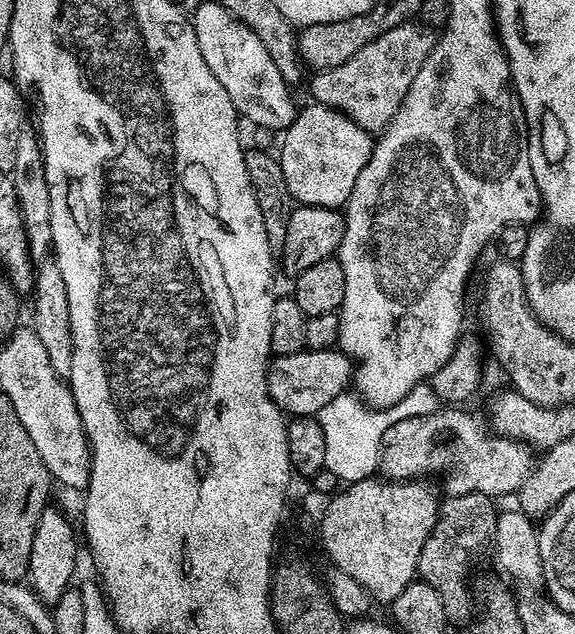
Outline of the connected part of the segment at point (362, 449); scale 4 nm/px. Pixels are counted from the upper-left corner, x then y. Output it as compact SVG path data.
M428 382L415 384L411 393L403 397L403 401L384 409L370 407L353 393L335 397L331 405L323 405L323 409L315 416L323 429L323 438L327 441L325 469L333 473L345 485L370 478L378 470L381 462L381 448L391 428L407 417L426 415L438 410L438 407L439 400Z

